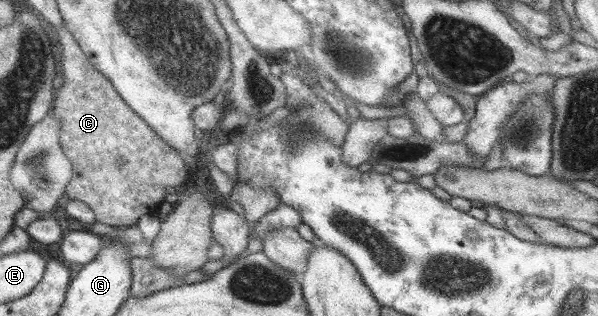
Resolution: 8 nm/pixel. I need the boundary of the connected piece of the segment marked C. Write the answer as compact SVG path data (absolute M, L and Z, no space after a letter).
M66 27L57 30L59 42L63 45L61 71L65 85L56 90L53 112L62 123L60 141L65 155L72 161L74 173L66 193L70 199L88 203L95 212L96 221L115 227L135 226L141 215L155 211L165 201L167 187L175 188L183 184L187 177L187 158L159 137L142 117L125 105L111 81L89 63L87 55L79 49L76 39Z

